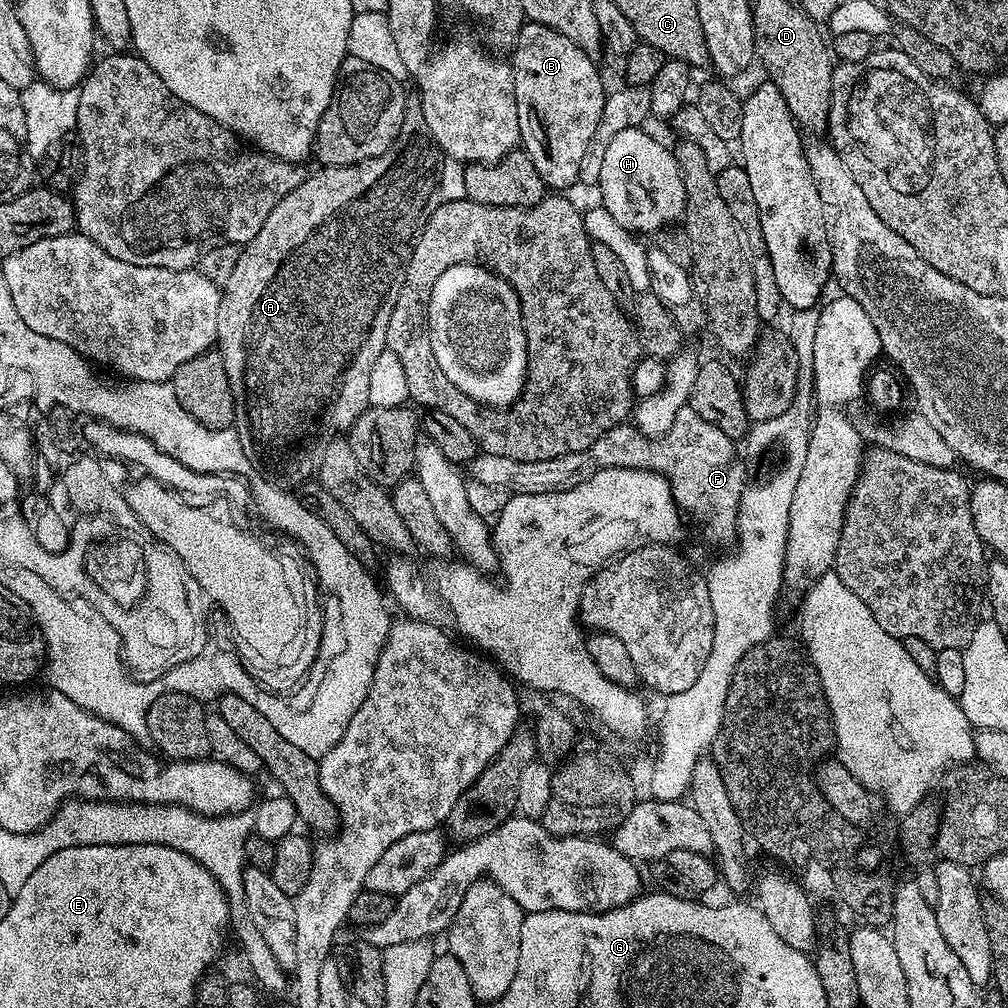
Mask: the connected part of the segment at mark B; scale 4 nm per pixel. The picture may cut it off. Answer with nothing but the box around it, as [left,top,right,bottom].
[510,22,606,190]

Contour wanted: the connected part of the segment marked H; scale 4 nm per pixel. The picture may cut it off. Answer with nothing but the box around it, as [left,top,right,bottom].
[599,127,686,232]

